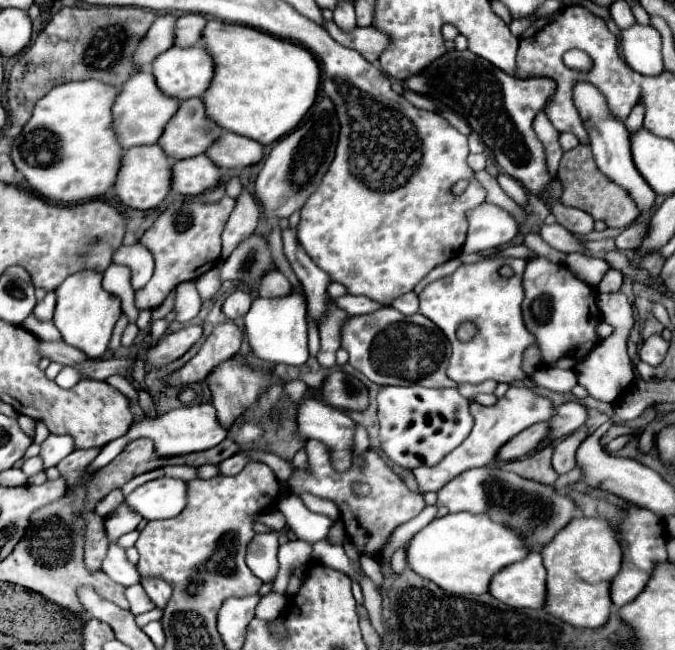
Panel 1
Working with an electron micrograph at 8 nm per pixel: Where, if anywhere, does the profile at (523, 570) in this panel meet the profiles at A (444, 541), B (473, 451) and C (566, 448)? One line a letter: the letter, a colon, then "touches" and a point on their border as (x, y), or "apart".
A: touches (506, 566)
B: apart
C: apart

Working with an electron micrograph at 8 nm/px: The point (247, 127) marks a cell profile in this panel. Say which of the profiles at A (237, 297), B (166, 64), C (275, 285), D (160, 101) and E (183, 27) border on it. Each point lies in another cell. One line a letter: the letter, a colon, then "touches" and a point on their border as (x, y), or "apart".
A: apart
B: touches (214, 68)
C: apart
D: apart
E: touches (203, 31)

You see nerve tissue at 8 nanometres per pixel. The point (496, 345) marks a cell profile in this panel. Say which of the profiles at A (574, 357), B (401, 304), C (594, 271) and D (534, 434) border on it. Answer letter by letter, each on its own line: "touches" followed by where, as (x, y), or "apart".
A: touches (521, 305)
B: touches (418, 302)
C: apart
D: apart

